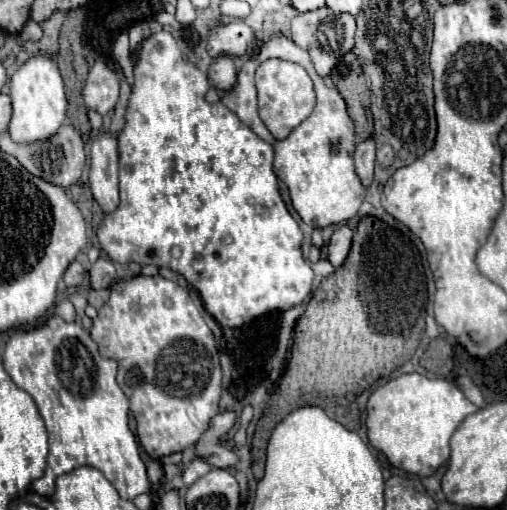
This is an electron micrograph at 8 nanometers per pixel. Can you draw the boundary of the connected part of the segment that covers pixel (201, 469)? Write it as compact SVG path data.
M194 459L194 461L182 471L182 481L184 481L184 485L192 485L198 477L206 475L210 469L212 469L212 467L206 465L206 461L202 461L202 459Z

